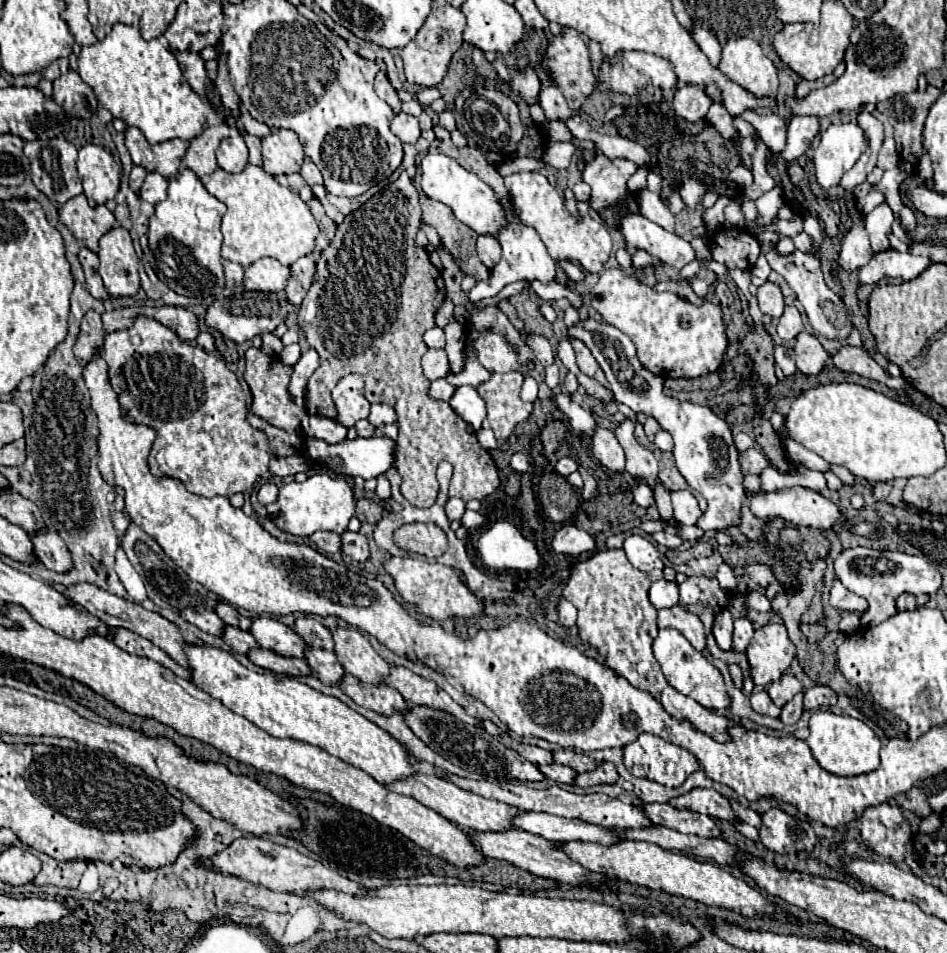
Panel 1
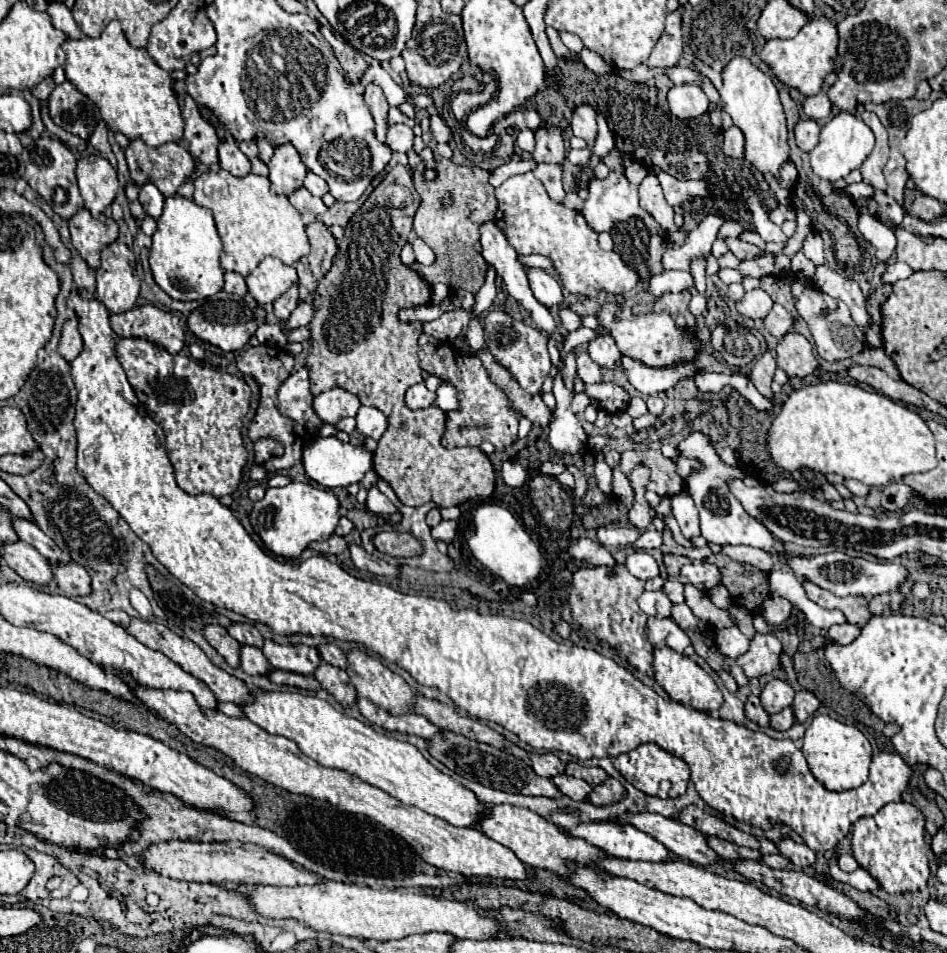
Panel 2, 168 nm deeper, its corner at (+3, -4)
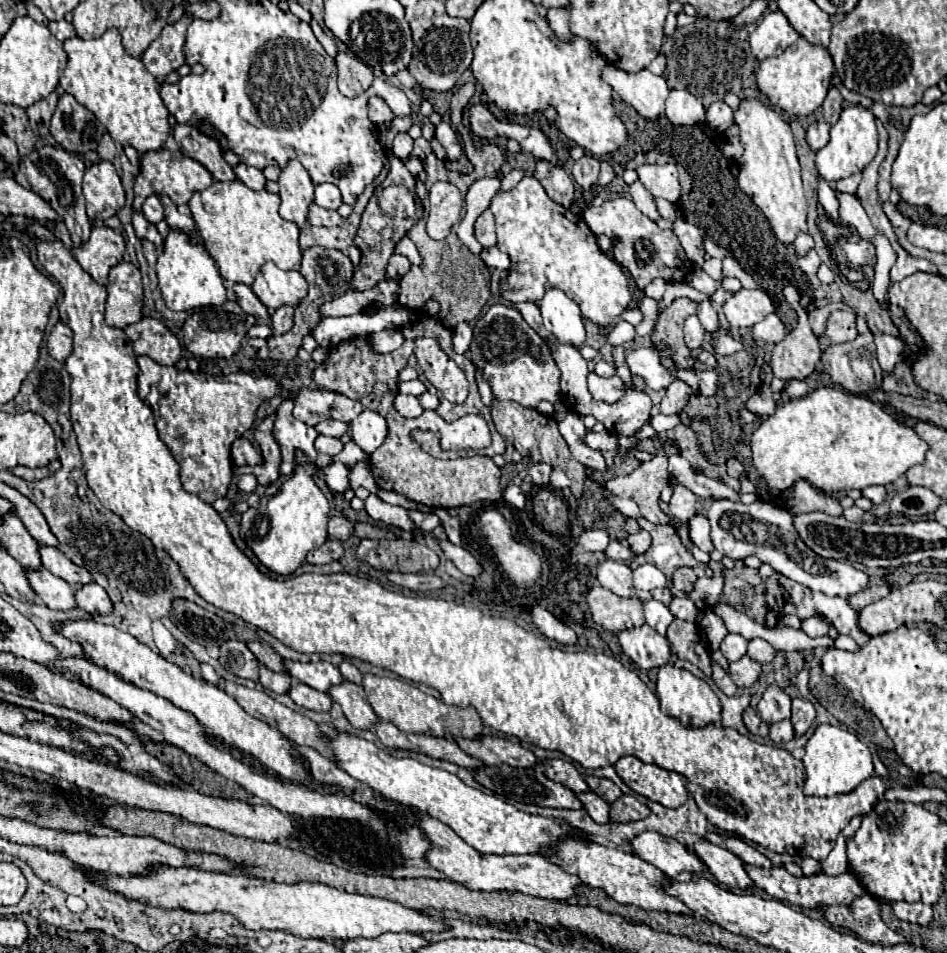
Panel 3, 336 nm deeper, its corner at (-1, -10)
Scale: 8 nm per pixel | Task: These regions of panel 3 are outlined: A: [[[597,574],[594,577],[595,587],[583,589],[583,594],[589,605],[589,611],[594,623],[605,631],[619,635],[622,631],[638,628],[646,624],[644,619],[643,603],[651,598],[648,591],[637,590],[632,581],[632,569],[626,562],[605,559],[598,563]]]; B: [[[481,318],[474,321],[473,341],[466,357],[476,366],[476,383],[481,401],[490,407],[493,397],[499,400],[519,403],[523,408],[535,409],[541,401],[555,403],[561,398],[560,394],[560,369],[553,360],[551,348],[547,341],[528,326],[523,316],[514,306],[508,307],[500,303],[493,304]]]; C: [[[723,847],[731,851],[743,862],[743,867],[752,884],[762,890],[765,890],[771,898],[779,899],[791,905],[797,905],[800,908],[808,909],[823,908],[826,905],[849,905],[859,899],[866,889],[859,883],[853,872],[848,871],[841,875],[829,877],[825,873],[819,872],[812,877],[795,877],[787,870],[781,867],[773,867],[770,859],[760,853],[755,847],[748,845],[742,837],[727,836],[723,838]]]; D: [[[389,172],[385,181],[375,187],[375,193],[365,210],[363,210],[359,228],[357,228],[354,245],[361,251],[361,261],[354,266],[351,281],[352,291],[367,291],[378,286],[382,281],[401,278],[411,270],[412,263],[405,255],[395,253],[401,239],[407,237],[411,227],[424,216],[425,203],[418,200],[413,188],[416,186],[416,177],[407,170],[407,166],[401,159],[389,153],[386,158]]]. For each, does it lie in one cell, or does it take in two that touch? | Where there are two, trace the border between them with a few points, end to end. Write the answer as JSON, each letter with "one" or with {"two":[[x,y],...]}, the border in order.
{"A":{"two":[[596,582],[616,594],[625,597],[638,597],[643,602]]},"B":{"two":[[476,366],[482,371],[482,375],[494,396]]},"C":{"two":[[743,862],[764,867],[772,866]]},"D":{"two":[[395,253],[387,261],[386,274],[390,278]]}}

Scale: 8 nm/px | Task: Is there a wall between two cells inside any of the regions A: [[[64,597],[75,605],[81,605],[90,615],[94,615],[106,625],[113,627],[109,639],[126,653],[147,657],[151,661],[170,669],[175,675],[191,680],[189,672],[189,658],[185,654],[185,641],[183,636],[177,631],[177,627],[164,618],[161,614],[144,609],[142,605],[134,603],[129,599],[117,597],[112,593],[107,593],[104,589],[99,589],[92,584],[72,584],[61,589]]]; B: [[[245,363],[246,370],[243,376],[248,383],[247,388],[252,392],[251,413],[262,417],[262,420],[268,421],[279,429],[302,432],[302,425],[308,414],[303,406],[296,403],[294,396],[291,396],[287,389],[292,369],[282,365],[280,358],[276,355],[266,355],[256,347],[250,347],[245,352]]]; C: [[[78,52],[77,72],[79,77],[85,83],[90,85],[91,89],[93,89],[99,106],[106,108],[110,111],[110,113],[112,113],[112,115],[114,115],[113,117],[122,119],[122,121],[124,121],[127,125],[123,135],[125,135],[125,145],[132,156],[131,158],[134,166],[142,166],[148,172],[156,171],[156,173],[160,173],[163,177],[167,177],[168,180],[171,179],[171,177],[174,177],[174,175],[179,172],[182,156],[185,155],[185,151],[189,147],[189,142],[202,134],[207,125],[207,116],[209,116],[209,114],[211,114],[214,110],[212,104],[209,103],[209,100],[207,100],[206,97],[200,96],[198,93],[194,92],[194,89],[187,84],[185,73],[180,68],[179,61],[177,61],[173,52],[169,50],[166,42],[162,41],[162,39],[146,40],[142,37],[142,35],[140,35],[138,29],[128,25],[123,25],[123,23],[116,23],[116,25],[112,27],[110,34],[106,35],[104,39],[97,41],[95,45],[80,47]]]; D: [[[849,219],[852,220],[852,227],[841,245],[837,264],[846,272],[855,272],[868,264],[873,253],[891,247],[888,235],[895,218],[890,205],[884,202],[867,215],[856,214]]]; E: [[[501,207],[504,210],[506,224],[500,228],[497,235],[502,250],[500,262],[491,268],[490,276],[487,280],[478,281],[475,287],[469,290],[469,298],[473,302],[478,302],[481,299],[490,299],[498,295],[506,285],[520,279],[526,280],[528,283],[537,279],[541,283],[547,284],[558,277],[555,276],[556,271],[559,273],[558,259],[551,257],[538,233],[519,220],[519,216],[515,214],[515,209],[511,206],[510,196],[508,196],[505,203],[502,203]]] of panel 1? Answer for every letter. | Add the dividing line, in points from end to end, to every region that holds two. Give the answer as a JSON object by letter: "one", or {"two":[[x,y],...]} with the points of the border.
{"A":{"two":[[113,628],[115,626],[122,626],[143,636],[187,669]]},"B":"one","C":{"two":[[127,126],[135,126],[152,144],[170,138],[181,138],[189,141]]},"D":{"two":[[862,215],[865,231],[873,252]]},"E":"one"}

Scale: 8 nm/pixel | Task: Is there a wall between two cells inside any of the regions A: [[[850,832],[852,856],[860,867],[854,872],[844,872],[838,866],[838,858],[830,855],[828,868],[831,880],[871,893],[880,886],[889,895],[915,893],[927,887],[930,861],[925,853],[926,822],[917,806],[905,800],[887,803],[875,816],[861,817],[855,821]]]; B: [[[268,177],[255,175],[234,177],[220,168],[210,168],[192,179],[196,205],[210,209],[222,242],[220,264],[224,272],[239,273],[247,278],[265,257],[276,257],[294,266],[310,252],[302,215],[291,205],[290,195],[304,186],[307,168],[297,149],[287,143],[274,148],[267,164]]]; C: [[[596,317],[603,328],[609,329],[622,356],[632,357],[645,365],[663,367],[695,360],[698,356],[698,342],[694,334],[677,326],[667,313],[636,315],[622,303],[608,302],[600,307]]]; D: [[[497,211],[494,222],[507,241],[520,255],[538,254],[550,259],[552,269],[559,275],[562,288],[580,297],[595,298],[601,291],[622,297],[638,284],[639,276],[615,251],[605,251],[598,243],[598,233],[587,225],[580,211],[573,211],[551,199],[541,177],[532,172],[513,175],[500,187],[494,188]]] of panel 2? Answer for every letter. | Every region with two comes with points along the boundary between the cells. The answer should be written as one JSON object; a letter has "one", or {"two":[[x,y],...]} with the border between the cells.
{"A":{"two":[[860,867],[870,875],[880,885]]},"B":{"two":[[268,177],[270,188],[277,194],[288,198]]},"C":"one","D":"one"}

